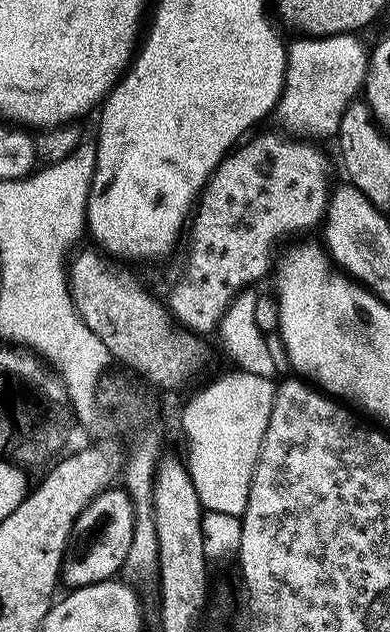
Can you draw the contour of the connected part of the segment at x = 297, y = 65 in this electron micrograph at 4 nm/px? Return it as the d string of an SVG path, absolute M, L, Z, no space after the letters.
M335 33L332 37L303 35L295 39L299 41L287 45L285 83L274 112L284 130L311 139L319 139L315 137L326 133L338 134L345 109L366 84L370 54L358 37L345 33Z

